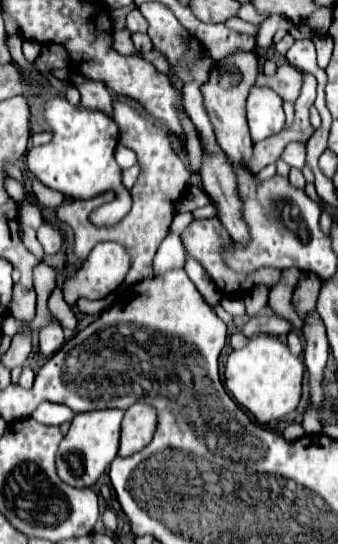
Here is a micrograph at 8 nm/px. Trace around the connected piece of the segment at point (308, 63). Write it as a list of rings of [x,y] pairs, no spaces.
[[[311,39],[295,41],[295,45],[287,53],[287,61],[293,63],[293,67],[297,67],[301,71],[309,71],[313,75],[319,71],[317,61],[315,61],[315,45],[313,45]]]

